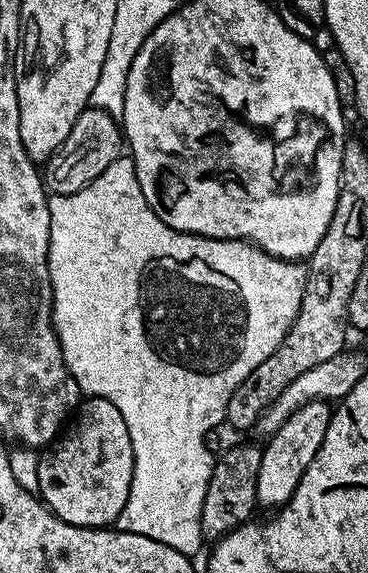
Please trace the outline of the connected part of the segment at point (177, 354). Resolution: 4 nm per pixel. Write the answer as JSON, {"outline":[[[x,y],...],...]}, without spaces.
{"outline":[[[130,157],[116,159],[109,165],[109,169],[105,169],[105,173],[89,181],[89,185],[85,185],[77,193],[51,195],[47,204],[51,218],[47,254],[51,278],[51,321],[55,324],[63,360],[84,396],[104,399],[117,405],[117,413],[125,417],[129,441],[133,441],[133,481],[129,497],[125,501],[125,509],[121,509],[114,526],[121,531],[141,533],[141,537],[153,537],[153,541],[161,541],[161,545],[169,545],[169,549],[177,549],[177,553],[195,557],[199,546],[204,546],[205,543],[201,533],[201,505],[209,489],[213,466],[213,456],[203,444],[205,433],[209,429],[218,428],[226,420],[229,397],[233,397],[237,385],[241,385],[241,381],[245,381],[245,377],[249,377],[249,373],[253,373],[253,369],[257,369],[257,365],[261,365],[265,357],[272,355],[287,336],[287,331],[301,309],[307,268],[299,261],[273,257],[241,239],[206,239],[165,225],[165,221],[161,221],[157,213],[153,213],[149,201],[145,201],[145,193],[141,193],[141,185],[135,172],[135,160]]]}

